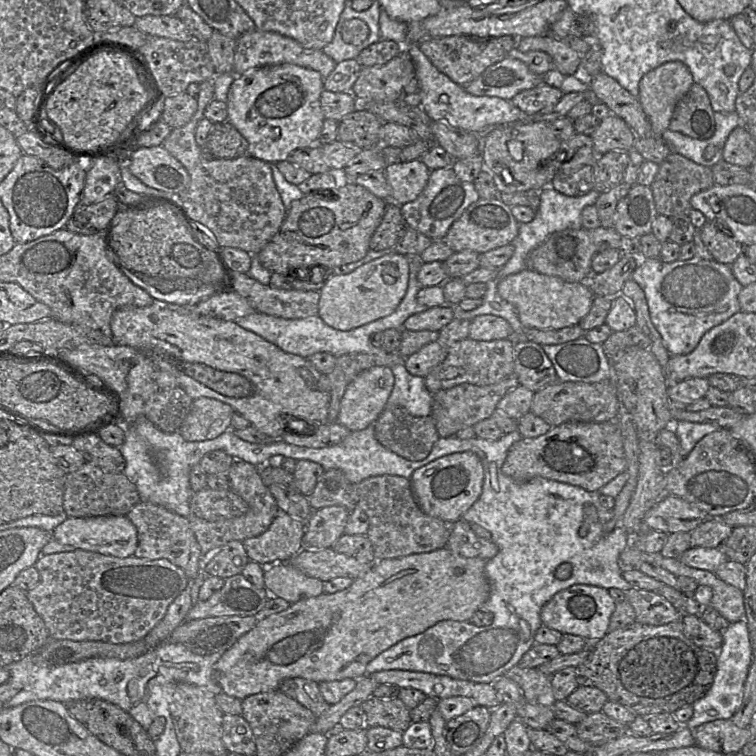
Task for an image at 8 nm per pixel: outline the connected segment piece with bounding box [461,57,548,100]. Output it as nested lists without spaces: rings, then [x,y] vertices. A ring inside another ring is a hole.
[[[506,57],[488,67],[467,85],[461,86],[472,95],[512,100],[519,92],[536,87],[547,81],[547,78],[531,72],[524,62]]]

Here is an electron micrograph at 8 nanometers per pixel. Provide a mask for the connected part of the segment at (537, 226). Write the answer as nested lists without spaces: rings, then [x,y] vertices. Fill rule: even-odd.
[[[550,186],[539,191],[540,206],[535,211],[535,218],[529,223],[519,223],[517,237],[511,245],[514,247],[514,254],[509,261],[501,268],[498,268],[498,279],[504,278],[511,274],[516,274],[527,268],[528,255],[539,245],[547,240],[553,233],[566,229],[578,230],[582,228],[582,210],[586,206],[594,206],[600,193],[592,190],[583,196],[567,196]]]

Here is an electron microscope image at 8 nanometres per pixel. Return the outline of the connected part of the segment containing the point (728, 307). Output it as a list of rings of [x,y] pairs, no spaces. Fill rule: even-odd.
[[[698,256],[672,263],[665,263],[659,259],[642,259],[632,273],[631,279],[643,290],[651,321],[671,355],[691,353],[707,331],[741,311],[738,295],[743,286],[733,276],[731,265],[722,264],[715,260],[709,261]]]

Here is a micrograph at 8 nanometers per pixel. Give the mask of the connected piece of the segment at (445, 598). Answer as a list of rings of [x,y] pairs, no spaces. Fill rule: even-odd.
[[[446,547],[428,553],[412,554],[394,559],[377,560],[372,564],[367,573],[353,580],[352,584],[342,591],[333,594],[322,593],[316,597],[303,599],[290,604],[286,610],[280,613],[265,618],[259,618],[256,625],[249,632],[241,636],[214,664],[214,680],[220,685],[222,692],[228,696],[243,700],[254,694],[279,690],[281,682],[288,678],[303,678],[319,684],[321,682],[339,681],[347,678],[359,679],[366,676],[365,669],[367,664],[377,655],[401,640],[416,636],[440,621],[469,621],[472,615],[478,611],[489,598],[490,585],[485,575],[486,562],[486,560],[478,557],[462,557]]]

